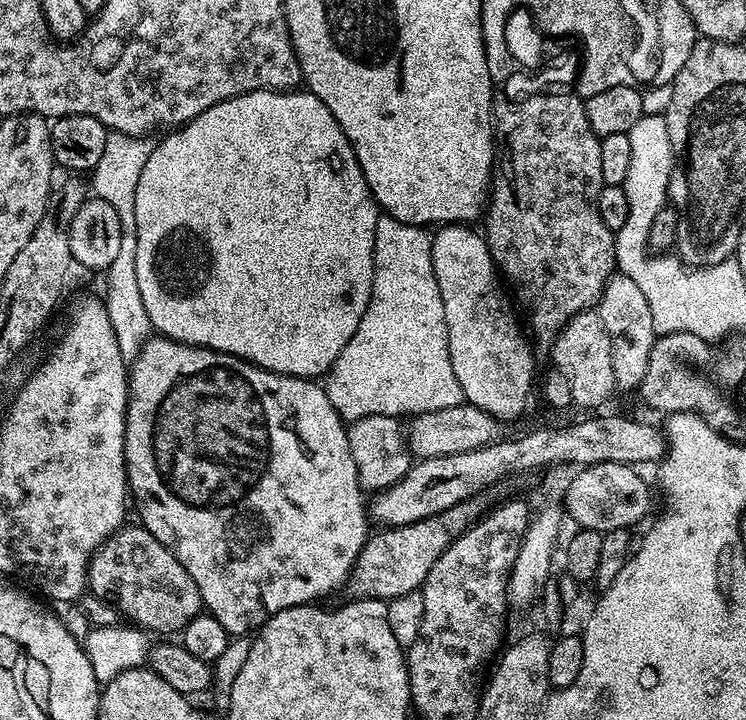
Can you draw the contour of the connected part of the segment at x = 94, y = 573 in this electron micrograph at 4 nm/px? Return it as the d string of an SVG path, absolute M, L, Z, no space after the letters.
M122 526L97 548L88 564L87 591L111 604L137 629L179 633L201 615L204 608L201 591L186 568L174 558L172 549L158 542L143 526L128 527Z

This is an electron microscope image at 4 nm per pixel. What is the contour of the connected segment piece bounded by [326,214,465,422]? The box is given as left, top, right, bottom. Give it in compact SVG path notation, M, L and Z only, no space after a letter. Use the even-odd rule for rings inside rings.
M387 214L377 219L370 302L366 314L362 314L362 322L358 322L358 330L354 330L354 338L342 346L342 354L338 354L332 371L326 376L330 402L345 422L363 416L396 416L396 404L400 408L416 408L412 410L435 410L465 403L464 391L458 386L458 378L454 378L454 366L450 362L446 310L434 278L432 236L424 232L427 231L421 225L398 222Z

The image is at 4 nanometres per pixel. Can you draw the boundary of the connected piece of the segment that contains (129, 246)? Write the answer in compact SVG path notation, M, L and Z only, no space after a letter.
M109 131L108 137L106 138L106 150L102 150L102 158L98 158L98 166L93 168L90 173L90 179L92 179L92 188L90 184L90 192L93 197L102 202L107 202L112 209L118 210L118 222L122 222L122 243L120 243L118 254L114 257L114 262L106 270L106 277L108 276L108 281L104 284L104 293L102 293L102 299L104 301L104 309L106 314L110 318L110 326L114 330L114 334L118 340L118 350L124 357L125 361L131 362L135 360L136 355L140 353L140 346L149 337L150 325L148 323L148 315L146 314L146 306L142 306L142 294L138 294L138 274L134 270L134 258L138 254L138 238L136 237L136 223L134 222L134 193L138 191L138 178L142 178L142 170L146 166L146 158L150 158L152 149L154 147L153 141L151 139L145 138L143 136L127 136L121 132Z

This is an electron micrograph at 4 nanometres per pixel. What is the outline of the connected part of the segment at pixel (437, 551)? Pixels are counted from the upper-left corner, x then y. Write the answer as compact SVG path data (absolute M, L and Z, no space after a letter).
M487 495L472 496L456 506L442 511L438 516L420 520L404 527L387 527L380 534L371 535L365 541L355 566L346 581L346 590L353 599L389 601L402 594L417 591L429 576L439 556L457 539L468 527L487 513Z

